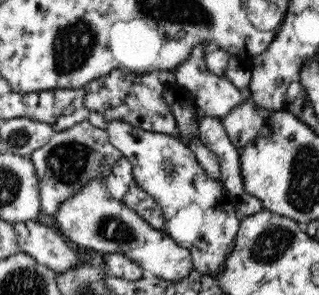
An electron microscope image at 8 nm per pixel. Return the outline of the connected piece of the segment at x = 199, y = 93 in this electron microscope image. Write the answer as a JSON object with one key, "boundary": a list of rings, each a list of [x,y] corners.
{"boundary":[[[206,41],[194,45],[190,49],[190,55],[178,67],[174,67],[174,69],[170,69],[169,71],[174,74],[176,85],[188,90],[193,95],[195,104],[203,113],[221,120],[222,117],[226,117],[230,113],[230,109],[234,109],[242,101],[250,100],[250,92],[248,92],[248,88],[240,92],[228,78],[218,76],[208,69],[207,63],[204,61],[204,54],[210,47]]]}

